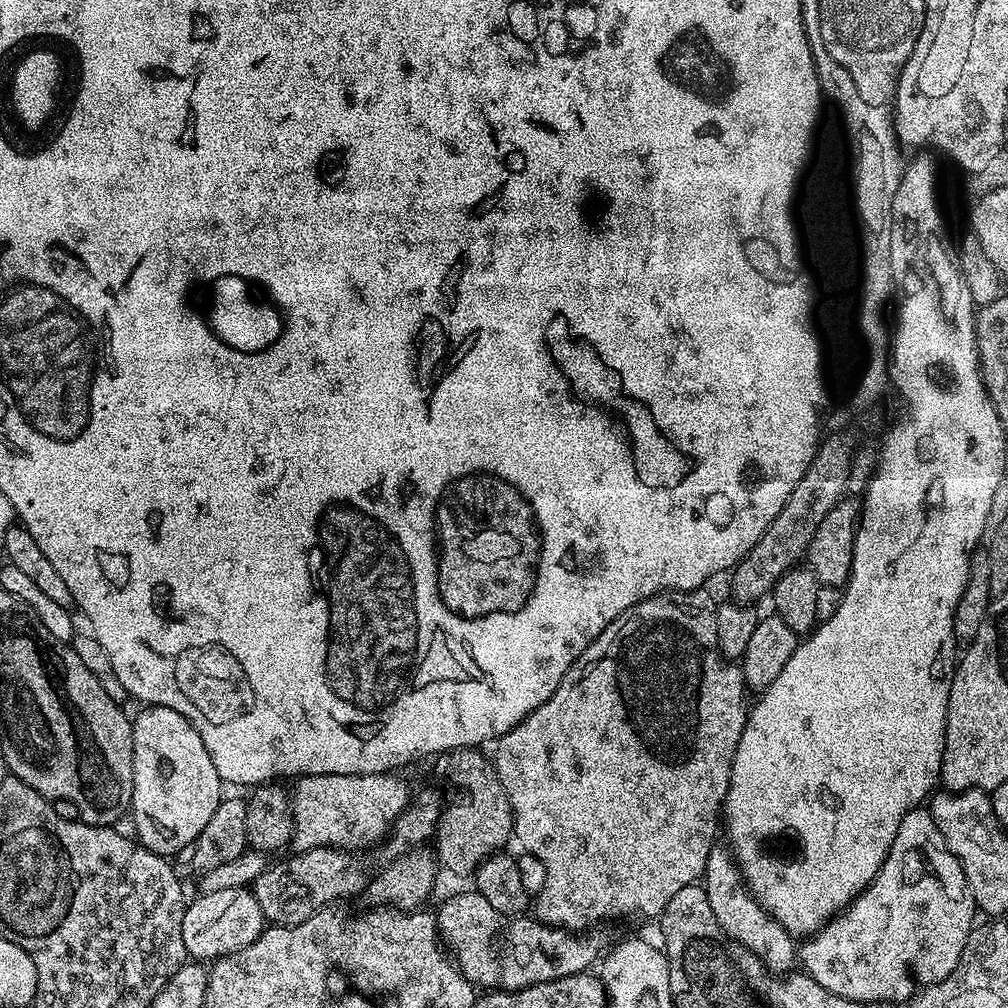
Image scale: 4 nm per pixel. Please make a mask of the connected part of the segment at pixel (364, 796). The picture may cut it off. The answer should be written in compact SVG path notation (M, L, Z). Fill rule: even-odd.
M379 772L378 774L318 774L301 776L290 788L292 801L292 843L296 850L309 848L338 848L341 850L361 850L379 845L392 831L392 823L406 810L410 791L399 780L399 775Z

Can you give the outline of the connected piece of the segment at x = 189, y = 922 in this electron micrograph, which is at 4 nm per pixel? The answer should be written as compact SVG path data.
M231 888L197 895L197 900L187 905L182 918L182 942L189 957L200 962L215 962L230 952L237 952L254 942L266 927L266 921L254 894L248 888Z

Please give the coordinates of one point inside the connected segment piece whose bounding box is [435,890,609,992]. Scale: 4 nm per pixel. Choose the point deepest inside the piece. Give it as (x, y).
(500, 952)

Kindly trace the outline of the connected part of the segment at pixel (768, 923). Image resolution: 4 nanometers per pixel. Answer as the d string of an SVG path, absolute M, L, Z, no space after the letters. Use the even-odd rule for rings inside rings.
M714 846L710 850L710 858L706 858L702 886L706 890L706 898L710 898L710 910L714 910L714 918L718 926L722 926L728 939L755 952L772 972L788 974L797 967L797 941L752 897L748 885L744 883L744 875L736 865L736 857L727 847Z

